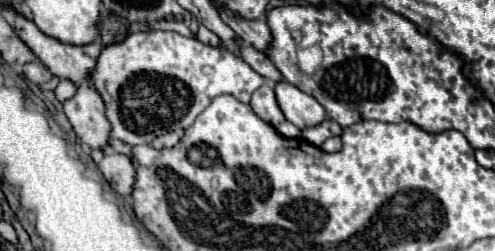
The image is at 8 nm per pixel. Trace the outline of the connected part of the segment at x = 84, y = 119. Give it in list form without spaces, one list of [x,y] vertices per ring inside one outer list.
[[[81,84],[73,98],[63,102],[65,114],[79,140],[89,148],[107,148],[111,124],[103,114],[103,100],[93,86]]]

